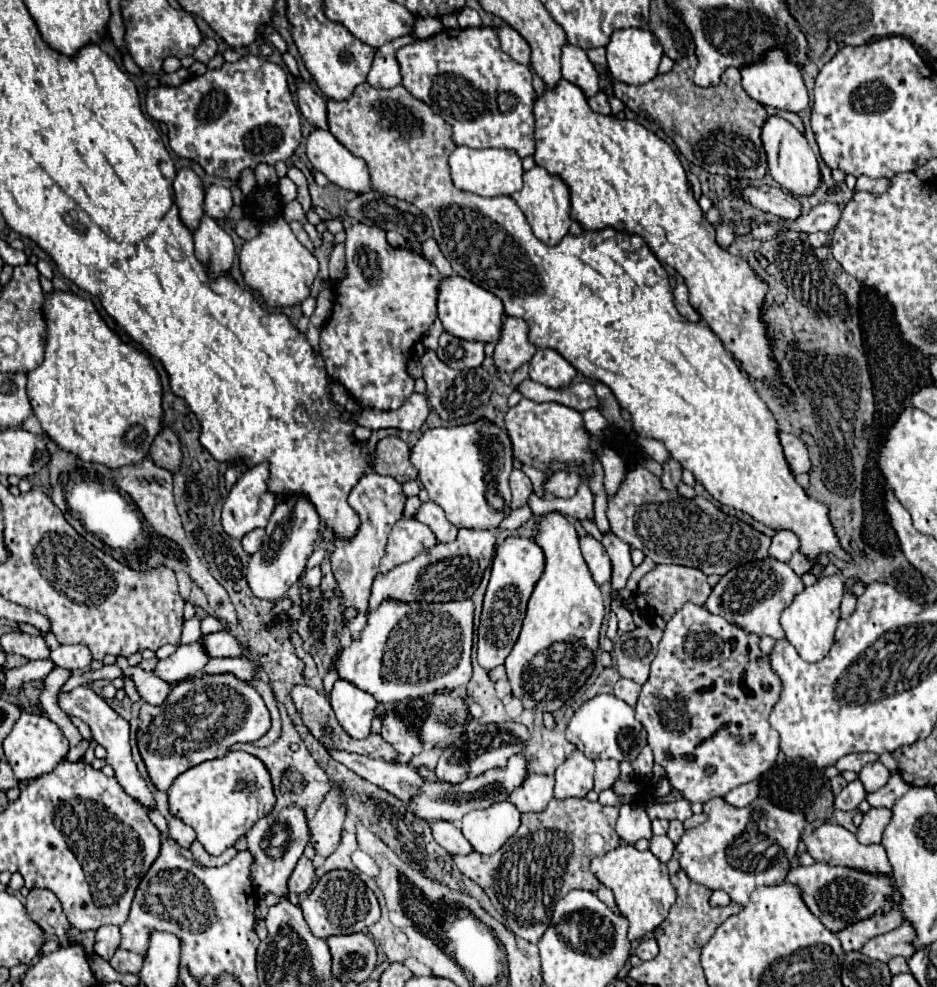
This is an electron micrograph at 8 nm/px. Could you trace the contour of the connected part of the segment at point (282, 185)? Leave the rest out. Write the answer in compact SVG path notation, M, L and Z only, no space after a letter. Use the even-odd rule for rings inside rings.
M281 178L281 180L279 180L279 186L277 186L277 194L279 194L281 204L287 204L287 202L295 200L297 188L295 188L295 184L293 184L289 178Z

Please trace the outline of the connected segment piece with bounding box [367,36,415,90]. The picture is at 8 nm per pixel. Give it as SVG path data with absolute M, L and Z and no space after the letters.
M403 36L403 38L397 38L393 42L387 42L385 46L381 46L377 50L371 72L367 76L369 86L389 90L389 88L395 88L395 86L401 84L401 74L399 74L395 52L397 52L397 48L401 48L409 42L415 42L415 38L413 36Z

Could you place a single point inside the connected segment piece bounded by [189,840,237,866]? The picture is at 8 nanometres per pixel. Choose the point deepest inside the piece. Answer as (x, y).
(199, 853)

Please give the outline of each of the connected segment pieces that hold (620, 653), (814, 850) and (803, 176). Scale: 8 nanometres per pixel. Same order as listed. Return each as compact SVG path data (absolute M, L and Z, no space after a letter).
M643 624L633 632L621 634L613 646L619 674L637 684L645 684L661 636L663 630L653 624Z
M823 824L807 836L807 852L819 862L833 862L839 866L877 870L877 874L889 874L889 862L881 844L859 844L857 838L837 824Z
M769 116L763 132L761 132L763 148L767 152L767 164L769 164L769 174L773 176L775 182L781 184L783 190L791 192L793 196L811 196L819 190L821 186L821 172L819 172L819 162L807 144L805 136L797 132L793 124L789 124L781 116Z

